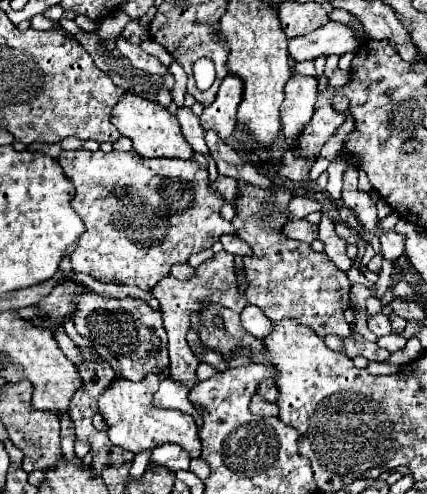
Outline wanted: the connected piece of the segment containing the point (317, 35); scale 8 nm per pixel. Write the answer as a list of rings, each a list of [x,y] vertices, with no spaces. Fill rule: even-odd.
[[[326,22],[322,28],[306,36],[290,38],[288,44],[290,44],[290,56],[296,62],[302,62],[302,60],[314,60],[320,54],[340,56],[346,52],[354,52],[360,40],[352,26],[342,22]]]

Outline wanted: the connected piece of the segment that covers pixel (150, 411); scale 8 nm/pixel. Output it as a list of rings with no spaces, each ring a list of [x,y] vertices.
[[[150,372],[140,382],[128,382],[128,380],[122,380],[120,376],[114,376],[114,378],[116,378],[116,384],[110,386],[108,392],[104,392],[98,398],[98,410],[104,416],[104,420],[110,424],[108,436],[116,446],[138,454],[142,450],[150,450],[160,444],[172,442],[172,444],[180,444],[182,448],[186,448],[192,458],[200,458],[202,446],[196,434],[194,418],[184,412],[154,408],[154,392],[158,390],[158,384],[160,384],[158,374]]]

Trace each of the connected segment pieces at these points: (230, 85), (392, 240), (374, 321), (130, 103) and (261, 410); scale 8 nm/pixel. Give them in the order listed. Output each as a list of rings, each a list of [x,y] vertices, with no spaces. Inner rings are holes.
[[[226,76],[220,84],[218,96],[210,108],[204,108],[200,122],[204,130],[216,130],[224,140],[236,128],[236,110],[238,100],[242,100],[242,82],[236,76]]]
[[[380,230],[378,238],[380,238],[380,244],[382,244],[384,258],[396,262],[404,254],[406,236],[398,234],[396,230]]]
[[[380,312],[380,314],[374,314],[374,316],[368,316],[368,328],[370,328],[376,336],[386,336],[386,334],[392,332],[388,316],[384,316],[382,312]]]
[[[124,94],[116,106],[112,108],[110,114],[112,124],[118,128],[118,132],[126,138],[130,138],[134,142],[134,150],[144,156],[144,158],[164,158],[164,156],[174,156],[174,158],[182,158],[182,160],[190,160],[192,158],[192,148],[190,144],[184,140],[182,132],[180,132],[180,124],[178,120],[168,112],[168,108],[150,102],[146,98],[140,98],[136,94]]]
[[[258,394],[252,396],[250,410],[258,416],[278,416],[278,404],[270,404],[268,400],[262,400],[262,396]]]

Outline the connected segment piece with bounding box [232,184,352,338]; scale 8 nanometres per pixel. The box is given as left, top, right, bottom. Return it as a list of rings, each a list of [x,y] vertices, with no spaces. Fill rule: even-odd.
[[[238,184],[232,228],[234,234],[252,248],[252,256],[244,258],[244,270],[250,282],[244,292],[248,304],[258,306],[272,322],[294,318],[296,322],[310,326],[320,338],[328,334],[348,336],[352,330],[344,320],[344,312],[350,308],[352,284],[346,272],[340,272],[324,252],[318,254],[308,244],[282,236],[284,226],[290,222],[288,204],[292,198],[294,194],[284,186],[278,186],[278,192],[270,192],[270,188]]]

